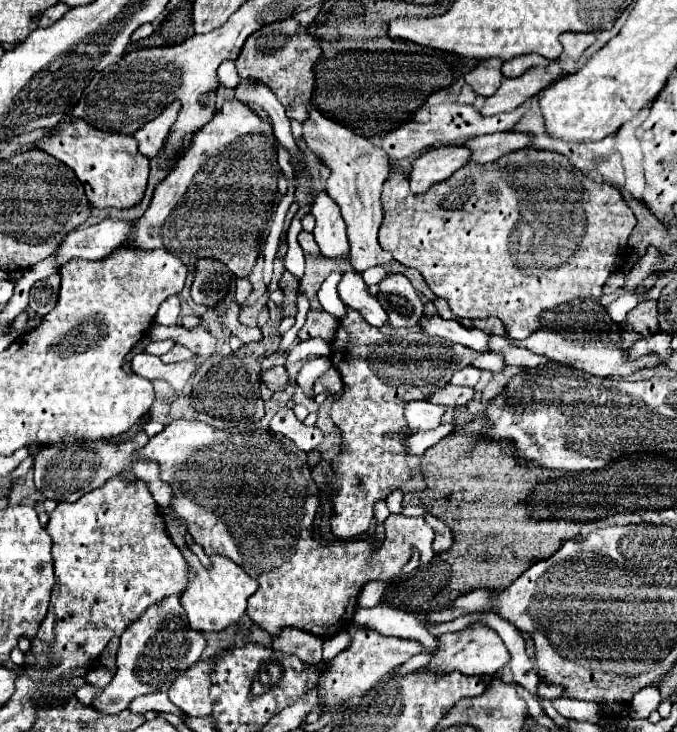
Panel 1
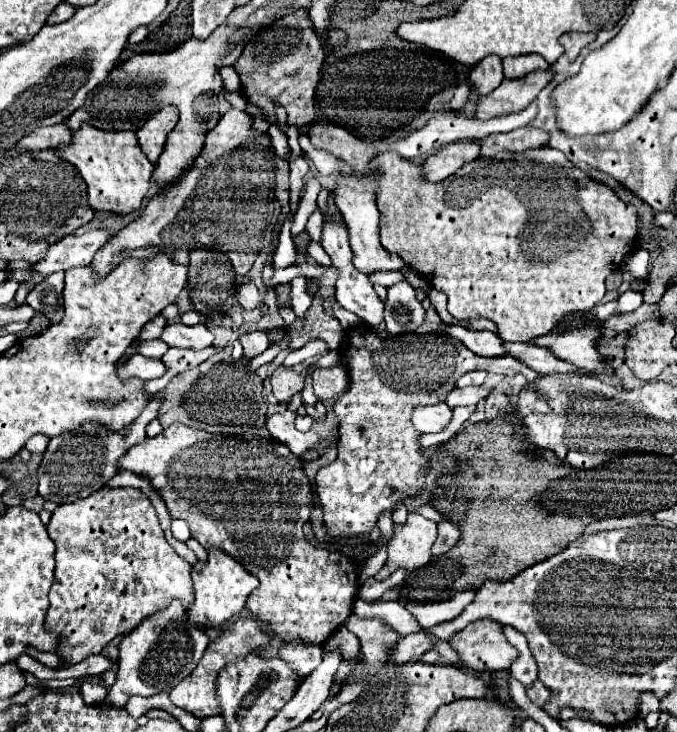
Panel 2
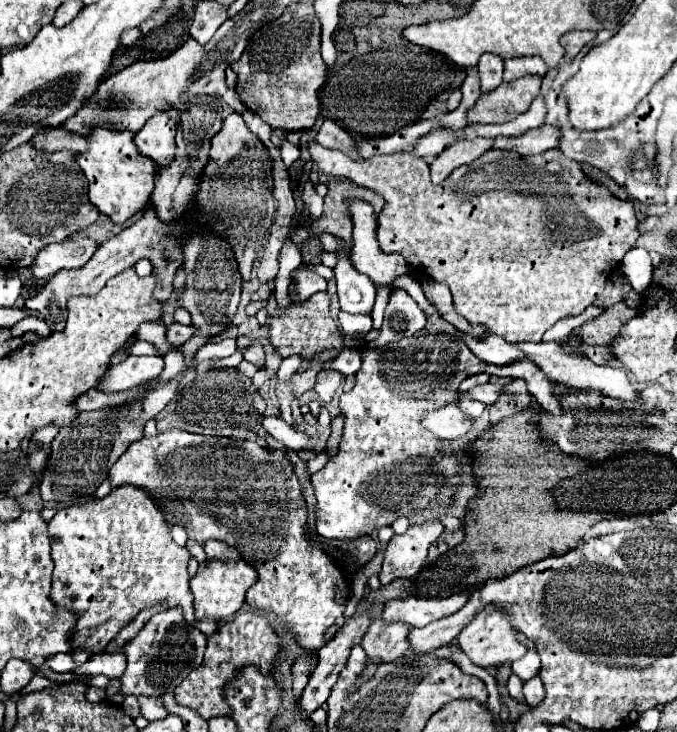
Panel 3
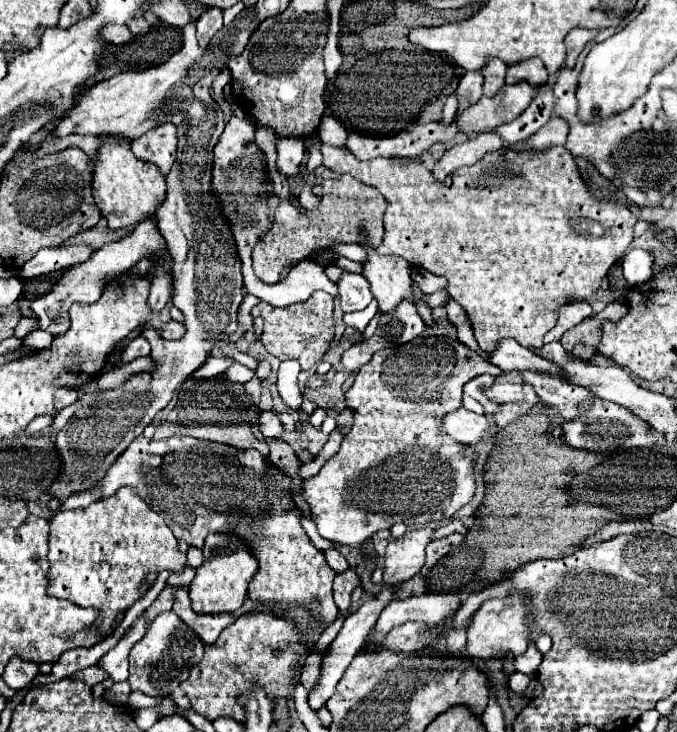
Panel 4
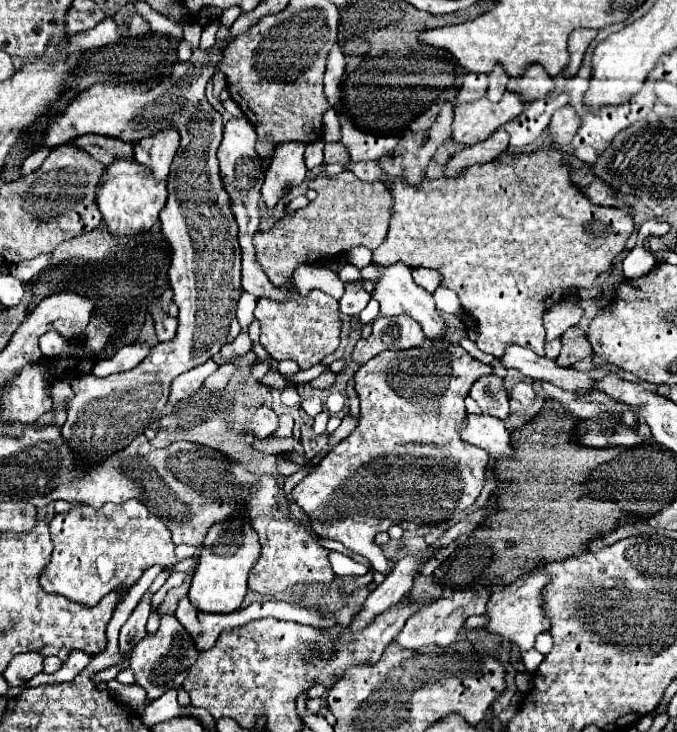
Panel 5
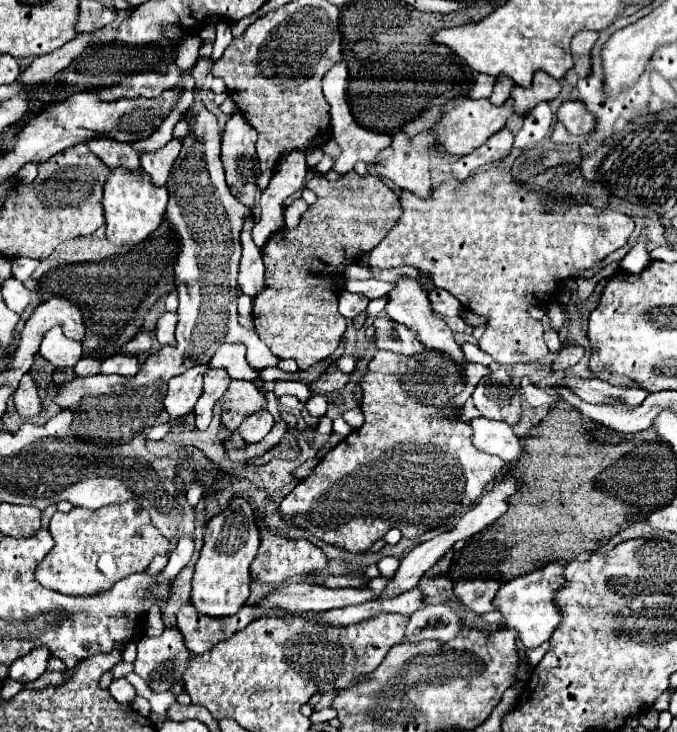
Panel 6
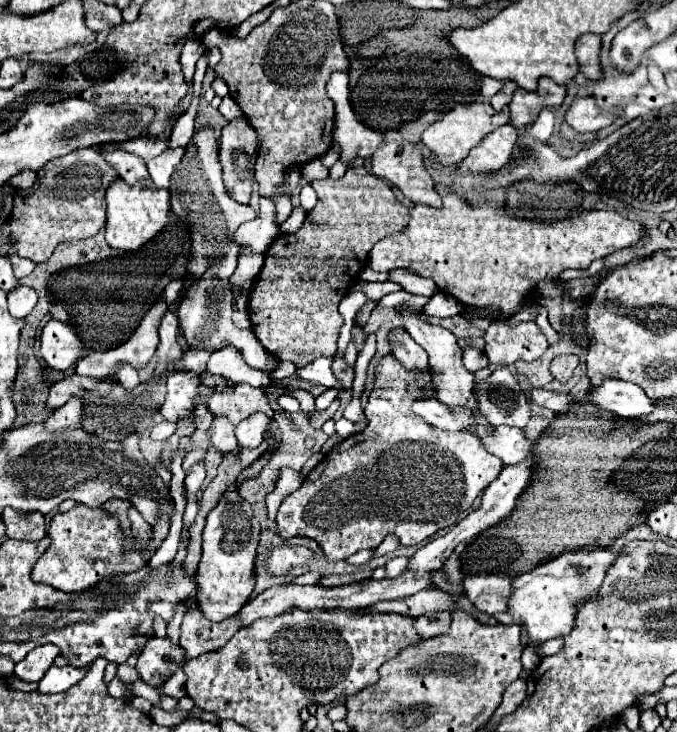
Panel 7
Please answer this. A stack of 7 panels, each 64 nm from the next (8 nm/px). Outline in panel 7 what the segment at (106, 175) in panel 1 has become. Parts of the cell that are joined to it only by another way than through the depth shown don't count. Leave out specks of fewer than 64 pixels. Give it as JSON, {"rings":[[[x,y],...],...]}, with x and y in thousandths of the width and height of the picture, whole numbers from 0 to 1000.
{"rings":[[[171,243],[168,251],[162,251],[157,260],[157,276],[160,276],[157,331],[174,342],[204,342],[227,320],[233,320],[248,303],[251,268],[248,260],[242,257],[222,257],[213,249],[201,254],[189,254],[180,243]]]}

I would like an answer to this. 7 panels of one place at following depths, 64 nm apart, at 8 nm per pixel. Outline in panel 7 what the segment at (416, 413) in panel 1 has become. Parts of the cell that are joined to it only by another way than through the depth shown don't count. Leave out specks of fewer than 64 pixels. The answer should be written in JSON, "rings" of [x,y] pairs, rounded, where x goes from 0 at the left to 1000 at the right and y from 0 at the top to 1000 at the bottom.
{"rings":[[[712,579],[700,590],[712,601],[715,612],[736,623],[744,634],[765,634],[777,628],[789,609],[789,604],[780,601],[768,585],[756,582],[733,585],[727,579]]]}

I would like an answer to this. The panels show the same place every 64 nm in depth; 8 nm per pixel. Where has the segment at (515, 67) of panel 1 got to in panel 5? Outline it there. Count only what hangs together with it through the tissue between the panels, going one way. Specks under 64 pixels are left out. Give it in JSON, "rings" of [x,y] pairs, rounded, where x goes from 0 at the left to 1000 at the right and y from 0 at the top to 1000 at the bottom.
{"rings":[[[786,87],[768,104],[753,104],[750,123],[768,128],[777,139],[783,139],[812,128],[818,123],[818,112],[798,87]]]}

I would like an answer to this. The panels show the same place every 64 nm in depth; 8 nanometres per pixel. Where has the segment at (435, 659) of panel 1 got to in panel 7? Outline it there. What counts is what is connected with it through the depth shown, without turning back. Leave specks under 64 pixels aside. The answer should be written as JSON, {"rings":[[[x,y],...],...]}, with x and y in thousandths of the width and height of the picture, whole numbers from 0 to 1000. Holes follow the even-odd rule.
{"rings":[[[854,751],[830,757],[777,784],[768,784],[756,795],[756,814],[750,817],[750,839],[756,844],[771,847],[771,858],[780,866],[780,883],[806,877],[812,872],[839,866],[848,855],[851,842],[851,825],[857,820],[880,814],[889,790],[895,784],[895,776],[907,768],[910,754],[901,751]],[[854,776],[863,776],[857,784]]]}

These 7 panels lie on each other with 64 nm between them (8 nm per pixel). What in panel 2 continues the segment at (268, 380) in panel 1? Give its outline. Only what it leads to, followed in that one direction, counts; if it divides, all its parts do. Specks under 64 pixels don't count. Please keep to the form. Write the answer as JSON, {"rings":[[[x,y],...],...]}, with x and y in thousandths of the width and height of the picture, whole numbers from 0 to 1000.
{"rings":[[[411,500],[411,503],[399,511],[402,537],[408,546],[425,552],[428,544],[431,544],[437,536],[446,533],[446,527],[449,527],[449,514],[452,514],[452,508],[437,511],[431,503]]]}

